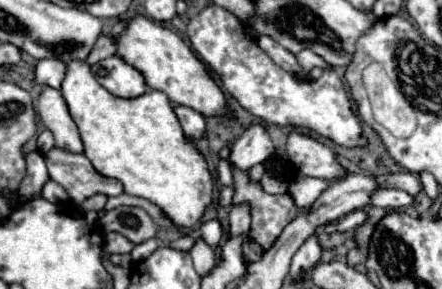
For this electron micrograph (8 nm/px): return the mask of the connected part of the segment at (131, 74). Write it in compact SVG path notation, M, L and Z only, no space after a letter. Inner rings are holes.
M113 55L95 65L97 81L117 97L139 97L147 91L145 77L135 67L127 65L121 57Z

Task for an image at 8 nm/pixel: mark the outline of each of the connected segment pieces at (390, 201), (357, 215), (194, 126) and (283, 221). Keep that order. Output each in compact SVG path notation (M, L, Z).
M381 189L373 195L373 205L377 207L385 207L385 209L403 209L413 205L415 197L411 197L409 193L401 191L401 189Z
M353 211L353 213L345 215L345 217L343 217L343 219L339 219L339 221L345 221L345 231L349 231L349 229L353 229L353 227L361 225L365 219L367 219L367 215L365 215L363 211Z
M175 105L175 113L177 113L183 133L189 141L195 143L205 137L205 117L201 113L197 113L191 107L183 107L183 105Z
M233 169L233 179L233 205L249 203L249 237L267 251L275 243L283 227L297 217L297 207L293 205L289 195L269 195L261 189L259 183L251 183L247 181L247 177L239 177L239 169Z

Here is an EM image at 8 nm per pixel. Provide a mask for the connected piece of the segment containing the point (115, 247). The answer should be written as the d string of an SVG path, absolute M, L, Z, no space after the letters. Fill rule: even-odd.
M107 233L105 235L105 251L107 253L131 253L133 243L127 241L121 233Z

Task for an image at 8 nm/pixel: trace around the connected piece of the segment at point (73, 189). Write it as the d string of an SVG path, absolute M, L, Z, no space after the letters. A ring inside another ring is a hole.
M53 147L51 151L43 153L43 157L49 179L57 181L77 205L97 193L107 197L123 193L123 185L111 177L99 175L83 153L67 153L65 149Z

